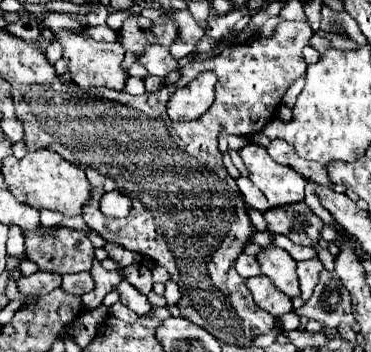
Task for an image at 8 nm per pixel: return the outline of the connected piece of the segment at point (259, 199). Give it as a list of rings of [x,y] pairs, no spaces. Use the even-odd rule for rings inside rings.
[[[237,178],[237,186],[241,190],[241,194],[245,196],[245,204],[253,210],[259,210],[259,212],[267,212],[271,206],[269,202],[265,202],[265,196],[261,194],[261,190],[257,186],[253,186],[253,182],[249,178]]]

